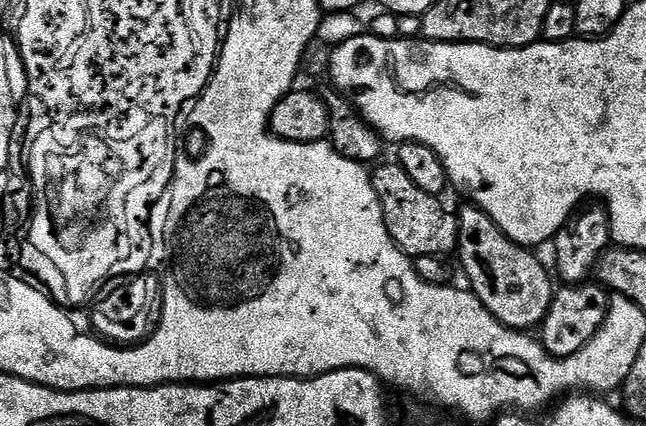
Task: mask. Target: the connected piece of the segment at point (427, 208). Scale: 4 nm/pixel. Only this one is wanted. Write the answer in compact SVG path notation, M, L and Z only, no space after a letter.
M395 162L381 163L377 172L371 173L374 194L382 206L382 218L392 241L402 249L405 256L439 256L448 258L456 252L458 242L458 220L440 205L435 196L418 190L407 177L406 172Z

